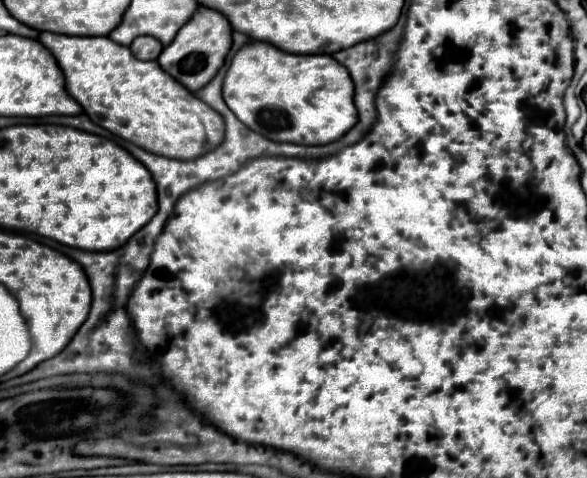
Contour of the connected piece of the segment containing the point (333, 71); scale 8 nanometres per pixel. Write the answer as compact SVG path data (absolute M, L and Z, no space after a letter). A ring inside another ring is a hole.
M247 41L231 59L223 81L223 99L227 107L255 133L279 141L301 145L325 145L345 135L357 121L353 105L353 81L333 57L329 55L293 55L285 53L271 43Z

